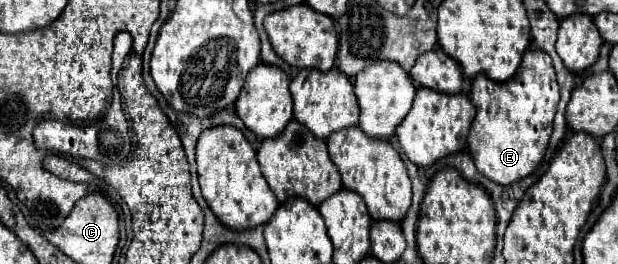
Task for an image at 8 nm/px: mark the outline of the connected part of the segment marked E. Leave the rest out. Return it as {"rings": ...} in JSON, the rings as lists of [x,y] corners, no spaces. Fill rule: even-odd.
{"rings":[[[529,48],[519,70],[507,82],[493,82],[479,74],[473,80],[471,102],[477,116],[469,132],[469,152],[477,170],[501,186],[511,186],[535,172],[545,156],[559,102],[559,86],[549,54]]]}

